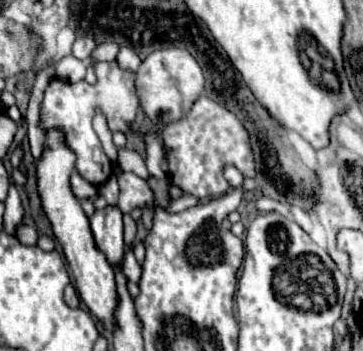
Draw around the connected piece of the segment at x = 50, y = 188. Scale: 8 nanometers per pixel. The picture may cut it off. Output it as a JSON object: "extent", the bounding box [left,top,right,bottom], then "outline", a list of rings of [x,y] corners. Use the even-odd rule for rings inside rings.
{"extent":[36,131,118,329],"outline":[[[44,131],[44,149],[40,159],[36,159],[36,189],[40,195],[42,209],[52,223],[54,237],[64,249],[66,261],[72,267],[76,289],[80,293],[80,299],[88,305],[90,313],[96,315],[108,329],[114,327],[114,307],[118,303],[116,295],[116,283],[114,283],[114,269],[108,263],[106,255],[96,247],[94,235],[90,231],[90,221],[86,213],[80,207],[80,201],[72,193],[70,187],[70,175],[74,171],[76,155],[66,147],[66,139],[62,139],[62,131]]]}

